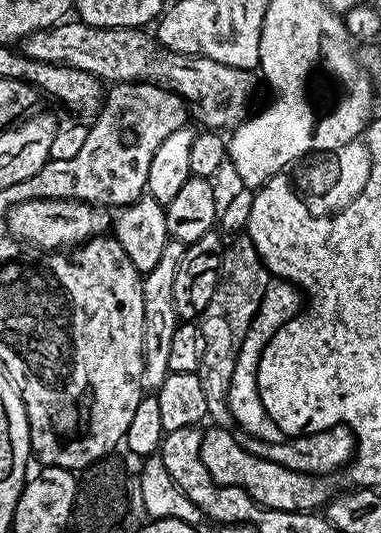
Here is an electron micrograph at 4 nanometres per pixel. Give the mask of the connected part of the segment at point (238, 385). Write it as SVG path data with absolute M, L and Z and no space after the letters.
M271 277L269 279L259 309L247 329L246 337L235 358L232 381L227 393L228 414L232 422L235 421L243 429L248 425L262 425L265 429L271 429L275 425L274 419L269 416L265 407L265 399L261 395L258 383L258 363L259 359L264 356L267 343L277 334L279 327L296 317L302 307L303 295L296 285L281 278Z

